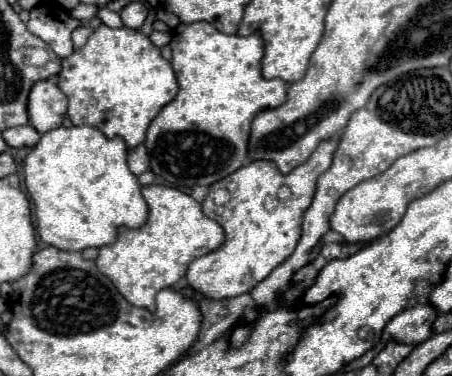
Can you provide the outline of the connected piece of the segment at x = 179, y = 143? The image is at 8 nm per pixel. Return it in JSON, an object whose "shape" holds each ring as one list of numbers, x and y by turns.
{"shape":[[209,22,179,24,173,30,171,50,173,50,173,70,179,82,179,94,171,100,151,122,147,130,145,148,151,160,151,170,155,176,165,180,175,188,193,188,193,186,211,186,217,180,239,170,247,160,247,146,251,134,253,118,265,108,277,108,287,100,287,82,285,80,265,80,261,76,261,58,263,58,263,38,257,34,251,36,229,36,219,32]]}

